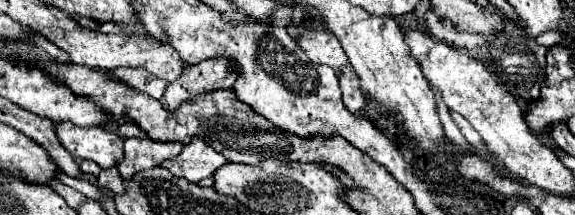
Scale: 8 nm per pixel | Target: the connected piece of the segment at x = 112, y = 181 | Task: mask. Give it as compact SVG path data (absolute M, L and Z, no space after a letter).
M117 168L103 170L103 172L99 174L99 178L97 178L97 184L99 184L101 188L109 188L109 190L115 192L115 194L121 194L121 192L125 190L125 188L123 188L123 178L119 176Z

